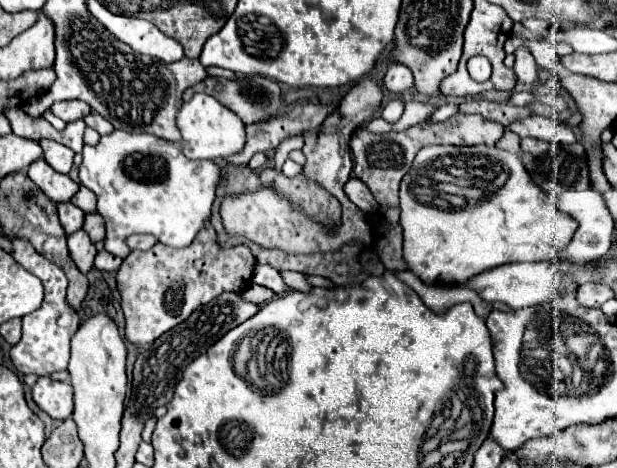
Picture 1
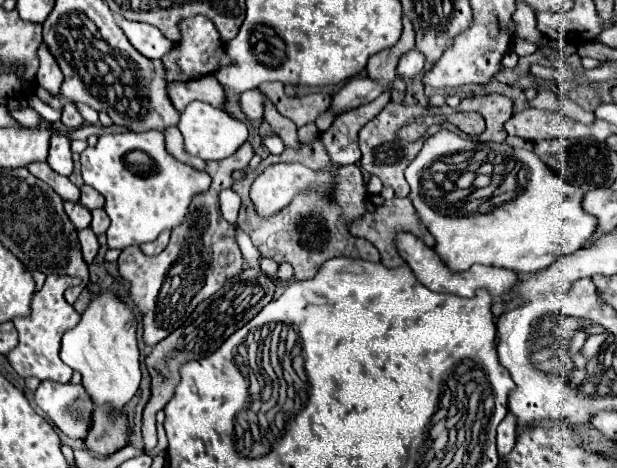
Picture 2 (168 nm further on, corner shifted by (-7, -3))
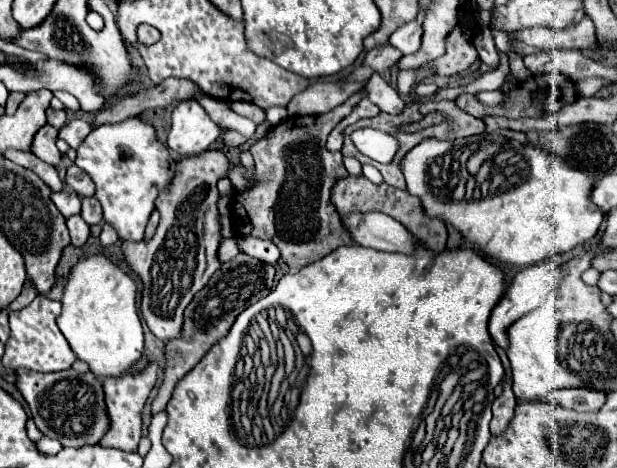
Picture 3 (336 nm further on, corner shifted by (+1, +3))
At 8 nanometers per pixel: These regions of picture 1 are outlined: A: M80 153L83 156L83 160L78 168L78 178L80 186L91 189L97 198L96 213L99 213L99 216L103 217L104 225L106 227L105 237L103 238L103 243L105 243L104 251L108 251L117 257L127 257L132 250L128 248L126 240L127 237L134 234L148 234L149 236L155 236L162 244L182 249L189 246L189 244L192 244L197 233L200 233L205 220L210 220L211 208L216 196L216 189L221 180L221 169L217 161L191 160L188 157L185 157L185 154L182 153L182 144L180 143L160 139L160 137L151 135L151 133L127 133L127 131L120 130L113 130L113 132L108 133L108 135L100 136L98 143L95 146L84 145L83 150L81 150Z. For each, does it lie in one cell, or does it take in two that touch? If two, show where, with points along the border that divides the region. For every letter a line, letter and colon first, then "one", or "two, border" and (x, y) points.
A: one

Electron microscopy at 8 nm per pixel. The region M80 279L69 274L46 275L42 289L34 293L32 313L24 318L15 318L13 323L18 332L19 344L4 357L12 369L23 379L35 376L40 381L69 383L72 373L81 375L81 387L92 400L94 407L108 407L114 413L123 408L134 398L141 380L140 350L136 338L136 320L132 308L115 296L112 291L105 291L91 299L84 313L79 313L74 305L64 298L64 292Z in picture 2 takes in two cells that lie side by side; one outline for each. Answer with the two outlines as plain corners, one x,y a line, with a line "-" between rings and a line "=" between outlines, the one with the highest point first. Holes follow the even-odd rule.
69,274
46,275
42,289
34,293
32,313
24,318
15,318
13,323
18,332
19,344
4,357
12,369
23,379
35,376
40,381
69,383
72,377
72,368
62,362
59,352
64,333
72,330
80,323
81,313
74,305
64,298
64,292
73,285
81,283
80,279
=
105,291
91,299
80,323
64,333
59,356
73,372
81,375
81,387
94,407
108,407
114,413
134,398
141,380
140,350
136,338
134,312
112,291

